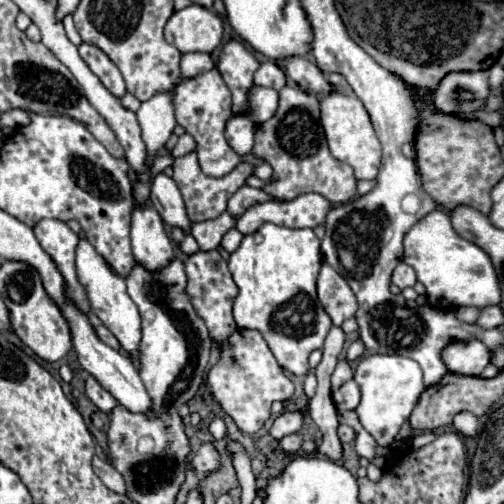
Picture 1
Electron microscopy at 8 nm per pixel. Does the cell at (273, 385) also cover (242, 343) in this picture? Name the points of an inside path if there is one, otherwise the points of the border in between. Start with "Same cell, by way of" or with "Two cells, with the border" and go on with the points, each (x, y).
Same cell, by way of (253, 366)

